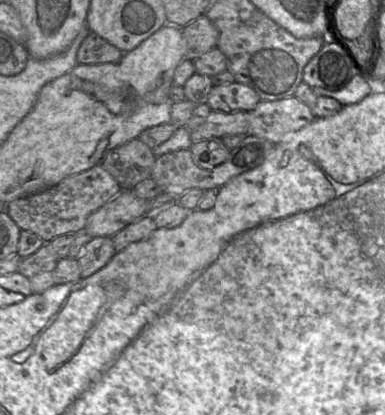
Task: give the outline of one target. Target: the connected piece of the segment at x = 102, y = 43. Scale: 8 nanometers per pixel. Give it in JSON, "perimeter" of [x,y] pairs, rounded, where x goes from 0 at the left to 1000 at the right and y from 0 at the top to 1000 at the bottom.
{"perimeter":[[[234,77],[200,125],[203,154],[268,154],[306,149],[319,125],[252,82]]]}

